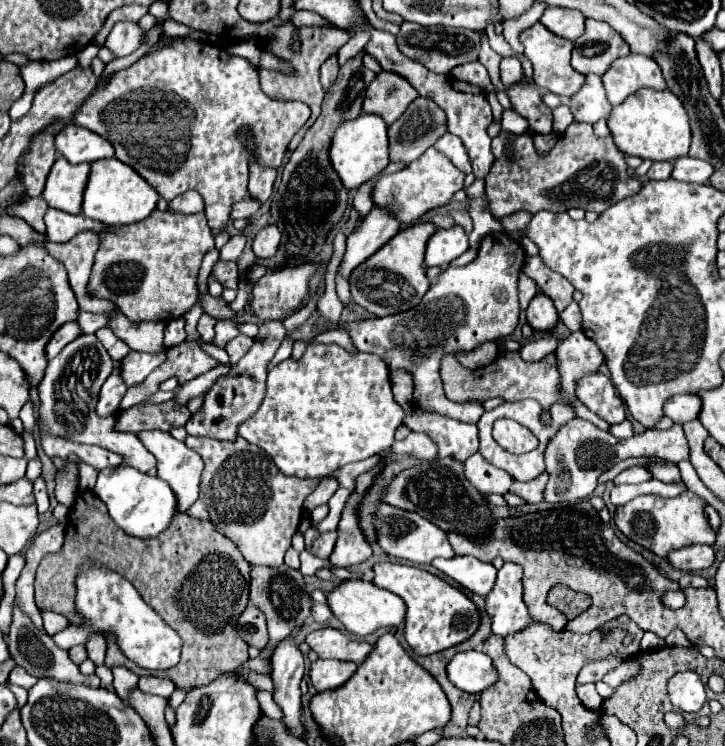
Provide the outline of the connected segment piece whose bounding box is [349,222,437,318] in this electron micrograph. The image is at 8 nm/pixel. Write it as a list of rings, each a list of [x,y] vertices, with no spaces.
[[[431,222],[407,226],[405,230],[397,232],[393,240],[389,240],[389,244],[385,244],[385,248],[377,252],[377,256],[371,256],[365,264],[361,264],[361,268],[357,268],[357,272],[349,278],[355,302],[365,310],[369,310],[371,314],[375,314],[377,318],[415,308],[431,286],[431,282],[425,276],[423,260],[427,240],[431,238],[431,234],[435,234],[435,230],[437,226]]]

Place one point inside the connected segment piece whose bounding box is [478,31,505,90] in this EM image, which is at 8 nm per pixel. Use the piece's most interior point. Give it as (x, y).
(489, 58)

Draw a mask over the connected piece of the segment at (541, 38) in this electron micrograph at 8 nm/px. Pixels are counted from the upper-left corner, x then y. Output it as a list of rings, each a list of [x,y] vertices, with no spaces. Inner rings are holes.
[[[537,22],[533,28],[527,28],[521,34],[521,44],[525,46],[525,56],[533,64],[533,70],[535,70],[533,82],[539,88],[549,90],[553,94],[559,94],[563,98],[571,98],[573,94],[577,94],[581,90],[581,86],[585,84],[585,76],[579,74],[577,70],[573,70],[573,66],[569,64],[571,52],[573,52],[573,42],[571,40],[561,38],[561,36],[555,36],[541,22]]]

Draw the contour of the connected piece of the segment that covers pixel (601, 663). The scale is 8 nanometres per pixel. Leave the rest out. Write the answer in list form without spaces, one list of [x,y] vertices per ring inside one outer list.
[[[610,656],[604,660],[597,660],[597,662],[591,662],[587,664],[579,676],[577,676],[576,686],[583,684],[583,682],[597,682],[603,678],[603,674],[607,674],[607,670],[613,670],[619,662],[623,662],[620,658]]]

